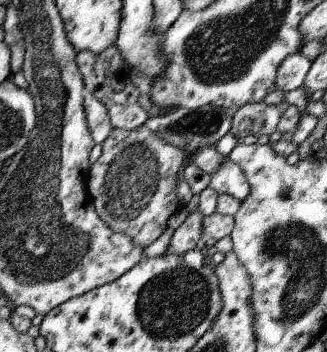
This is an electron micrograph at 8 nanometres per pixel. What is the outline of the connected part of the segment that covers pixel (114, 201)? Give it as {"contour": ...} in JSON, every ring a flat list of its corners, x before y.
{"contour":[[141,125,133,131,121,131,121,129,111,129,107,139,101,143,101,155,99,159,89,167,87,173,87,193,89,193,89,203,91,211,99,215,103,223,107,223,113,231,129,235,129,239,137,247,147,247,151,245,167,225,167,219,181,209,179,201,175,197,175,175,181,165,187,165,187,155,161,139,157,133,149,131,147,125]]}

